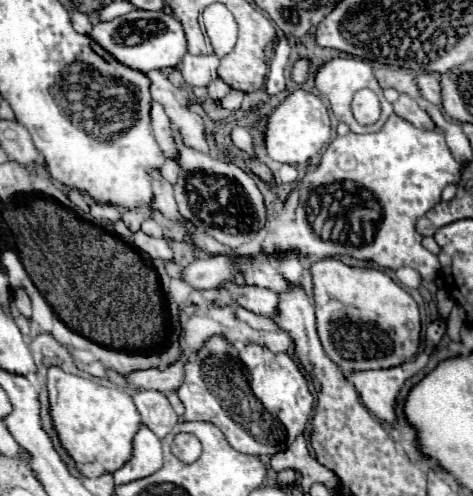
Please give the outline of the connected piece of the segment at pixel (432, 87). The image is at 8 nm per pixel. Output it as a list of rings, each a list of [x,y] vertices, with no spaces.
[[[420,74],[420,76],[416,76],[416,80],[418,80],[422,96],[428,102],[432,102],[432,104],[442,106],[442,100],[440,100],[440,80],[434,74]]]

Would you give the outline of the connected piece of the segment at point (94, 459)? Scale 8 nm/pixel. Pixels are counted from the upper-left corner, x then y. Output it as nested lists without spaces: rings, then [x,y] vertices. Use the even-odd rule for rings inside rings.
[[[62,368],[48,370],[50,414],[64,448],[76,460],[78,470],[88,478],[114,474],[132,456],[132,440],[142,428],[140,412],[126,390],[106,388],[96,380],[74,376]]]

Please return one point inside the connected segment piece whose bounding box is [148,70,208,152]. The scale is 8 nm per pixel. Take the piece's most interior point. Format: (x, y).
(175, 100)

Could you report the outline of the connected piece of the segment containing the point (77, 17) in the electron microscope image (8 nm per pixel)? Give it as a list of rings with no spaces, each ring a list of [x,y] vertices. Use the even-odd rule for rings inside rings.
[[[72,10],[70,21],[76,32],[80,34],[90,34],[92,32],[92,20],[90,20],[88,14],[80,12],[80,10]]]

